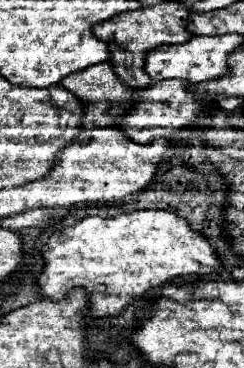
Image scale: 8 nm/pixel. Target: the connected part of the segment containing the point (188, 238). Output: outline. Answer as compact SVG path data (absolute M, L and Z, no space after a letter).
M136 210L112 218L86 216L76 226L68 226L60 232L54 232L48 238L48 242L42 246L42 258L44 258L44 270L38 274L36 280L40 294L50 300L64 300L64 294L72 286L84 288L88 294L88 308L84 310L84 316L90 318L118 314L132 300L140 298L144 292L166 280L202 276L210 274L212 270L216 272L222 270L220 258L214 254L212 244L200 232L194 232L184 218L166 210Z

